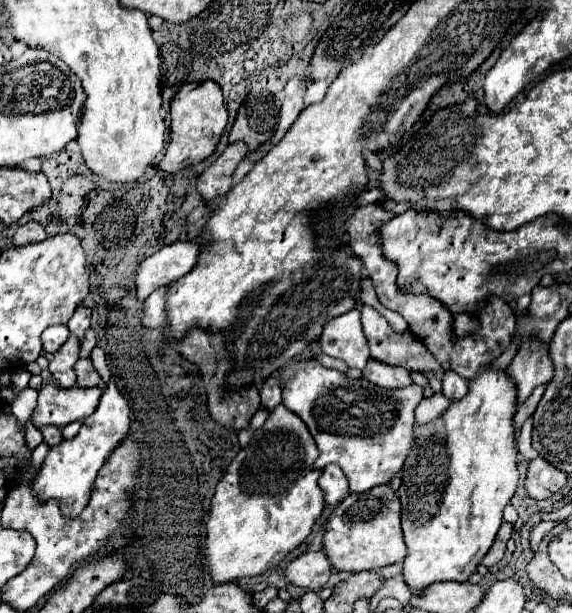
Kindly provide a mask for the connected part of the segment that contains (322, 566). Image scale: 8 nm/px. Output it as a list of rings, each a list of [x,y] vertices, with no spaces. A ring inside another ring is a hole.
[[[323,550],[305,552],[287,566],[285,578],[295,586],[307,590],[319,590],[331,578],[331,562]]]

